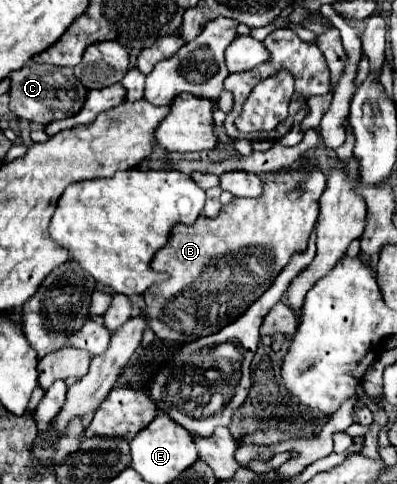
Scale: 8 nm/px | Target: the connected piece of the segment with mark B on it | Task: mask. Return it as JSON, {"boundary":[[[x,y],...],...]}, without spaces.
{"boundary":[[[300,166],[298,170],[268,178],[264,182],[262,198],[236,198],[230,206],[222,208],[216,218],[200,216],[188,228],[178,224],[172,230],[166,248],[162,248],[150,264],[154,272],[168,274],[168,280],[150,286],[144,292],[146,306],[142,314],[156,338],[176,344],[186,340],[192,342],[222,330],[222,326],[232,324],[242,312],[246,312],[248,306],[270,288],[274,278],[286,268],[292,256],[306,250],[308,236],[318,218],[318,198],[324,192],[324,186],[326,178],[320,168]]]}

